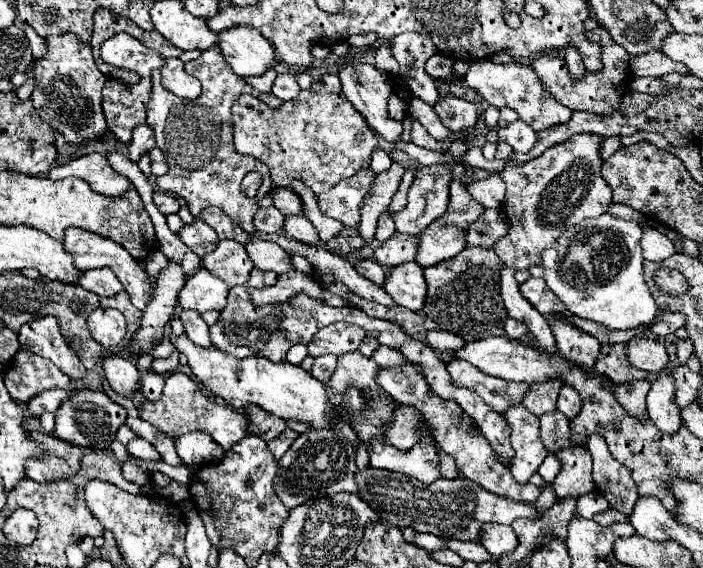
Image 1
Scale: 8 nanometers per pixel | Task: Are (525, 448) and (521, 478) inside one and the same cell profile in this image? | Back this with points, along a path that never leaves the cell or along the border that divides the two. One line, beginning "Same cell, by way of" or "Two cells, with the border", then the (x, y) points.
Same cell, by way of (535, 464)

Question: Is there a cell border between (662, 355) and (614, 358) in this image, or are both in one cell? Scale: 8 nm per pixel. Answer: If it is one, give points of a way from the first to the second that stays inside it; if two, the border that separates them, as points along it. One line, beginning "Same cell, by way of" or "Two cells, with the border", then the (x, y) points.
Two cells, with the border (626, 343), (627, 350), (625, 357), (628, 359), (628, 362), (632, 366), (634, 366), (634, 368), (646, 370), (646, 372), (649, 373)

